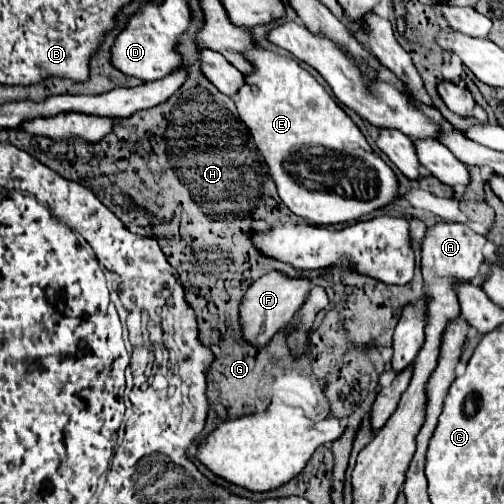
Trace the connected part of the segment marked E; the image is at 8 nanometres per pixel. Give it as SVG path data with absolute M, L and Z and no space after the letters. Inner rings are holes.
M257 48L247 52L247 60L255 64L255 72L245 76L219 52L205 50L201 56L205 76L217 90L231 98L237 94L239 116L265 156L281 200L293 214L327 226L357 220L399 198L395 172L373 152L355 122L297 60ZM243 82L255 84L257 90L253 92Z

